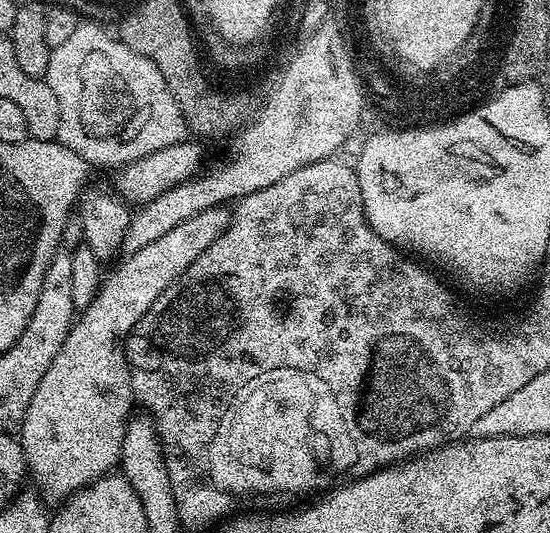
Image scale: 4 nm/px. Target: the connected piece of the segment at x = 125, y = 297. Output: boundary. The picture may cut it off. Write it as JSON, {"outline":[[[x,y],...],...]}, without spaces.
{"outline":[[[225,205],[213,206],[204,212],[200,212],[196,216],[192,216],[188,220],[184,220],[180,224],[176,224],[176,228],[172,228],[172,232],[160,236],[160,240],[152,240],[152,244],[144,244],[144,248],[140,248],[134,254],[125,255],[125,257],[121,259],[123,262],[115,268],[114,275],[112,275],[111,278],[109,275],[109,277],[103,281],[102,286],[98,289],[96,300],[92,300],[90,307],[77,315],[74,327],[68,332],[68,340],[64,340],[64,348],[60,348],[60,352],[56,352],[56,360],[52,360],[51,366],[48,367],[48,372],[44,372],[44,380],[40,380],[40,388],[36,388],[36,396],[32,396],[32,404],[28,404],[28,412],[24,416],[20,427],[20,441],[22,443],[22,450],[26,453],[26,465],[28,467],[29,477],[32,479],[32,482],[34,478],[35,484],[39,486],[37,489],[41,491],[47,499],[69,499],[71,494],[77,494],[78,491],[85,490],[86,487],[91,486],[96,479],[111,473],[111,471],[119,465],[122,457],[122,445],[124,444],[124,432],[132,417],[130,405],[133,407],[136,402],[134,389],[130,386],[130,364],[126,360],[125,340],[128,335],[130,335],[130,329],[144,316],[144,312],[148,312],[148,308],[152,308],[152,304],[156,304],[158,297],[230,227],[231,217],[231,211],[227,209]]]}

